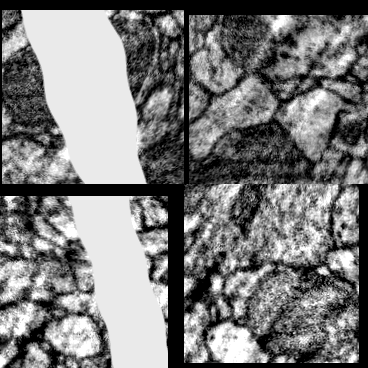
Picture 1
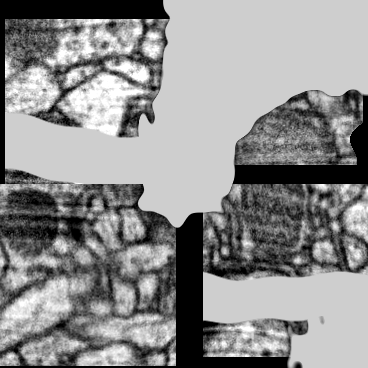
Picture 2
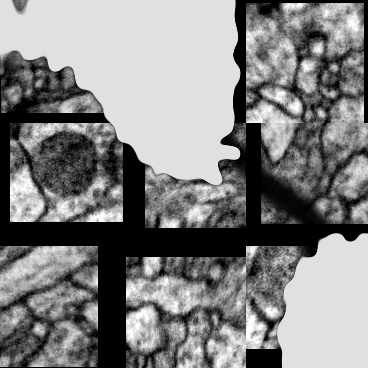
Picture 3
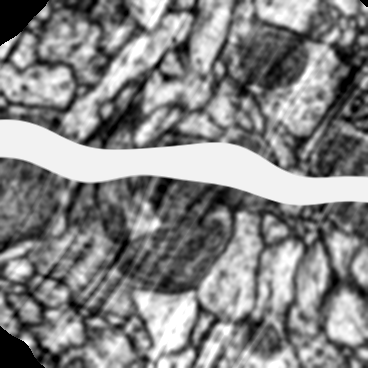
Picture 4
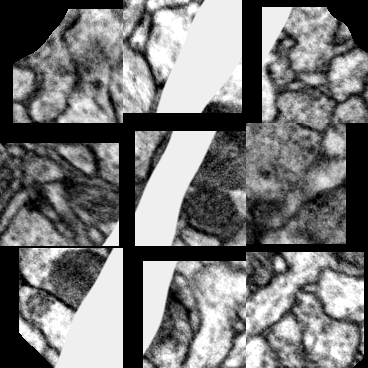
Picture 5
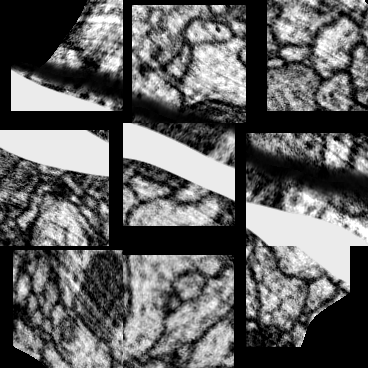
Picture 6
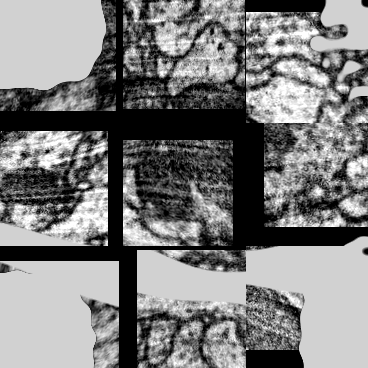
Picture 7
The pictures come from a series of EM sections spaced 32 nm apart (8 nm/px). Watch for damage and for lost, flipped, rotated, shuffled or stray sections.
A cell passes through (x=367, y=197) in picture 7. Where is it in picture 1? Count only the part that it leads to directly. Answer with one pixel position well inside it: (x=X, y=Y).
(x=350, y=264)

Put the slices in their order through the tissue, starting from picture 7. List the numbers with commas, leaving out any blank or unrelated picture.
7, 6, 5, 4, 3, 2, 1

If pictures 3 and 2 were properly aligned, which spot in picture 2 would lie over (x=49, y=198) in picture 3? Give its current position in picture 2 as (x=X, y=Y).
(x=9, y=257)

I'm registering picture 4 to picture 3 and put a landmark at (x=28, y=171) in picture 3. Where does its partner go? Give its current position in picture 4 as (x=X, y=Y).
(x=296, y=29)

